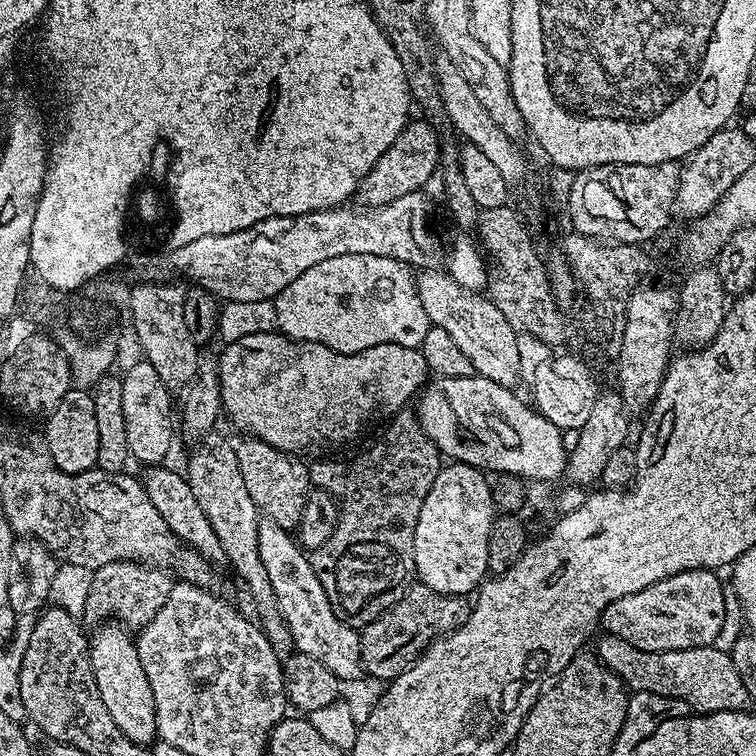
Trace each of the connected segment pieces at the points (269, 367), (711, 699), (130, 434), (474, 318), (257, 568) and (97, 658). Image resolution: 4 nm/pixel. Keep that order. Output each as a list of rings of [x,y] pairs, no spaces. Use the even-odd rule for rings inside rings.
[[[279,331],[268,333],[250,334],[249,337],[238,338],[232,343],[223,345],[224,353],[219,353],[218,367],[220,369],[220,403],[221,409],[226,416],[229,416],[231,422],[240,430],[246,430],[245,433],[251,434],[259,440],[264,441],[280,449],[281,451],[293,454],[295,450],[326,450],[332,442],[338,442],[346,436],[350,436],[354,430],[364,432],[368,424],[378,420],[385,421],[391,419],[397,412],[401,411],[411,398],[421,389],[421,386],[429,379],[430,373],[426,366],[426,358],[421,354],[419,348],[407,348],[397,344],[383,344],[382,346],[370,346],[370,350],[361,352],[335,352],[330,350],[330,346],[322,346],[318,342],[306,342],[305,340],[292,340]],[[328,426],[336,426],[336,440],[328,440]]]
[[[607,634],[595,641],[595,655],[621,680],[625,688],[632,692],[653,692],[666,694],[670,698],[681,696],[690,702],[693,713],[706,712],[746,712],[753,707],[749,691],[742,682],[741,675],[735,670],[729,653],[720,646],[707,648],[687,648],[669,652],[647,652],[622,642]]]
[[[145,358],[138,359],[139,361],[137,364],[132,364],[128,368],[128,373],[123,373],[122,376],[122,415],[126,418],[126,442],[128,443],[128,450],[131,456],[131,459],[133,461],[141,460],[141,465],[144,466],[160,466],[165,463],[164,460],[168,456],[168,451],[172,448],[172,396],[173,393],[170,391],[170,389],[167,387],[167,385],[164,384],[162,378],[158,376],[158,373],[156,370],[154,370],[154,367],[151,366],[150,362],[146,360]]]
[[[423,269],[416,279],[416,288],[419,290],[419,297],[422,300],[422,308],[426,312],[429,323],[438,329],[446,331],[450,338],[461,349],[462,354],[470,359],[473,371],[496,382],[504,388],[513,389],[516,382],[521,381],[520,353],[518,351],[518,335],[510,322],[506,319],[506,314],[498,309],[496,302],[483,293],[466,290],[454,282],[452,276],[443,269]]]
[[[216,434],[205,437],[199,444],[201,445],[191,454],[188,468],[186,467],[188,484],[198,501],[198,506],[206,511],[206,516],[210,519],[214,534],[222,545],[225,561],[229,566],[231,564],[244,582],[264,636],[273,646],[276,656],[286,658],[291,655],[294,648],[292,635],[281,616],[281,611],[278,610],[274,588],[261,560],[261,552],[258,550],[260,513],[245,487],[236,458],[235,445],[216,437]]]
[[[106,622],[93,632],[96,633],[91,633],[88,657],[94,670],[94,682],[98,682],[98,694],[102,694],[102,703],[106,706],[106,711],[110,713],[110,718],[114,718],[118,730],[122,730],[122,734],[130,738],[130,742],[151,745],[157,739],[154,690],[150,690],[150,678],[146,678],[146,670],[142,670],[142,658],[138,658],[133,635],[129,629],[115,622]]]

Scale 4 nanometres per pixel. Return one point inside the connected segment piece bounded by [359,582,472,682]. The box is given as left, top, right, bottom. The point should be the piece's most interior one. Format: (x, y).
(394, 642)

